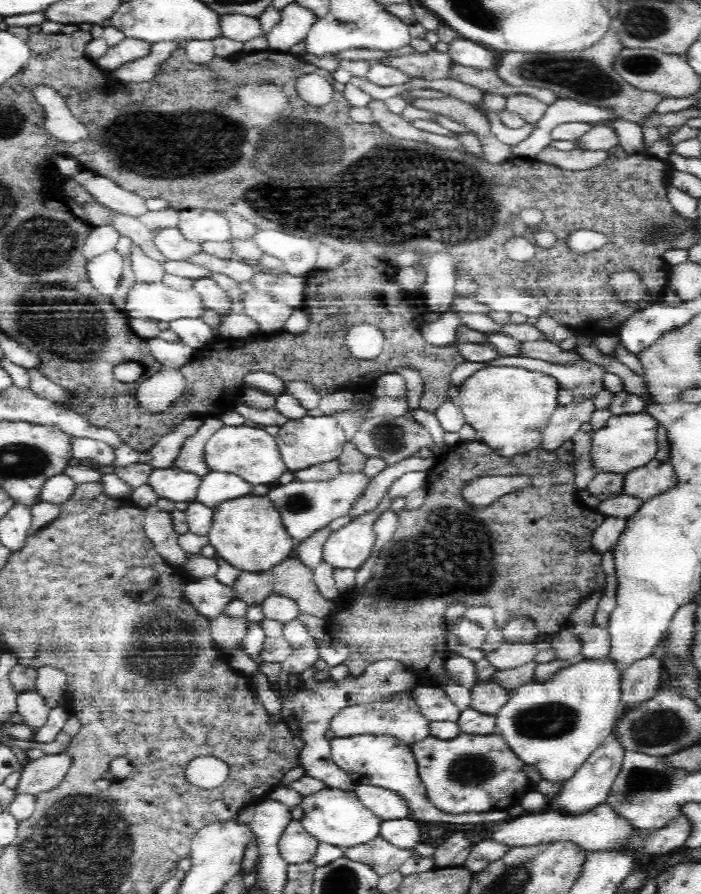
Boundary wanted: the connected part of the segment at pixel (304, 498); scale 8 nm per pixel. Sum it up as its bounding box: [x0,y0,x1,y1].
[267,471,376,541]

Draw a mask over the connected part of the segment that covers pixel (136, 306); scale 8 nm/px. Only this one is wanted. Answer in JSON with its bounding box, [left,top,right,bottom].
[126,284,207,321]

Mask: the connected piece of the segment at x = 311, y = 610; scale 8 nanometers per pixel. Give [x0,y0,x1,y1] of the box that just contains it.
[270,555,337,620]

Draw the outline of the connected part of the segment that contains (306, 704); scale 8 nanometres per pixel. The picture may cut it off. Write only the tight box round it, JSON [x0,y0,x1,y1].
[281,658,416,791]

